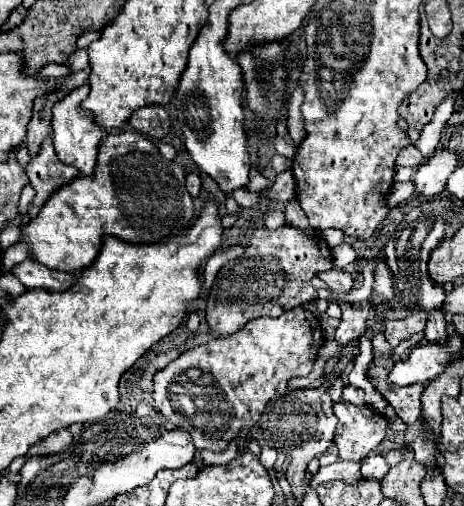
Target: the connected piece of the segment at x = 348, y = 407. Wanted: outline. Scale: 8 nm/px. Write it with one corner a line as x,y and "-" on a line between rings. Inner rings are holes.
348,402
334,404
334,414
338,416
338,428
334,444
338,448
340,460
362,462
370,452
378,448
386,434
386,418
368,410
362,410

